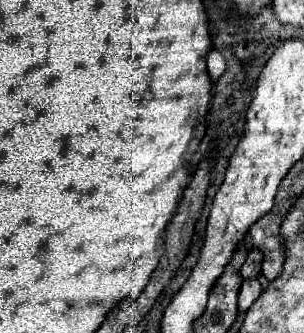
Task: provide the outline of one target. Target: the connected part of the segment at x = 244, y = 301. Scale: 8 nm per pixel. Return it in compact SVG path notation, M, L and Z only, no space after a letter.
M257 278L243 280L241 290L239 290L239 298L237 298L239 312L247 312L247 308L259 298L259 294L261 294L261 284L259 284Z

